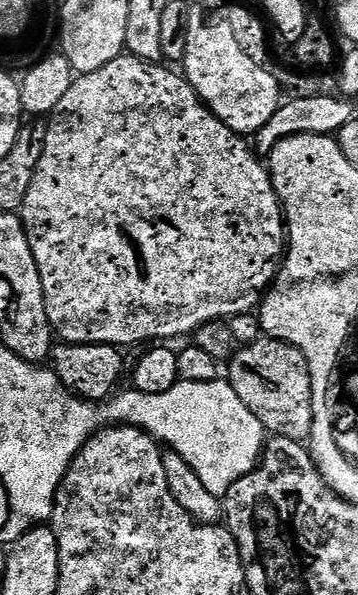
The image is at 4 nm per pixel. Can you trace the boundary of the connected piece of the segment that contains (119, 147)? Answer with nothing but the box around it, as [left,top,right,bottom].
[20,55,288,347]

